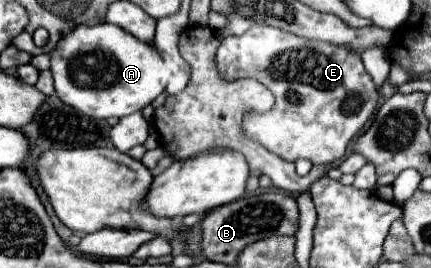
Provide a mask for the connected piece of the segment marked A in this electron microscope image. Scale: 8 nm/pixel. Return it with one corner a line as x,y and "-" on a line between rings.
116,24
76,26
50,50
50,72
56,96
92,118
122,118
148,106
166,90
170,70
150,44
136,40

